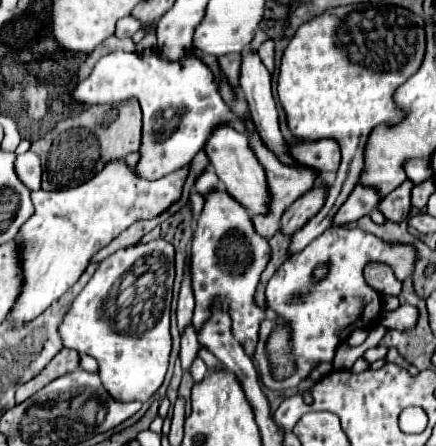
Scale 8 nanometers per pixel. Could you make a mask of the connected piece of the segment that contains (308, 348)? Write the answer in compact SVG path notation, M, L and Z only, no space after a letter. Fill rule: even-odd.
M329 226L321 236L317 236L305 250L293 254L269 280L267 284L267 304L277 312L277 320L265 320L259 332L259 344L255 352L255 362L263 384L271 390L283 390L297 386L305 380L317 362L331 362L335 348L343 344L349 334L357 328L373 328L377 316L381 314L381 294L369 288L363 280L363 268L367 262L379 260L393 266L395 276L403 282L411 276L415 265L416 252L413 246L387 244L377 236L363 232L359 228ZM319 262L329 264L329 274L319 284L311 282L313 268ZM303 292L301 300L293 302L293 296ZM277 324L287 324L291 328L291 342L295 350L295 374L285 380L275 380L271 374L271 362L267 360L267 338L277 328Z

